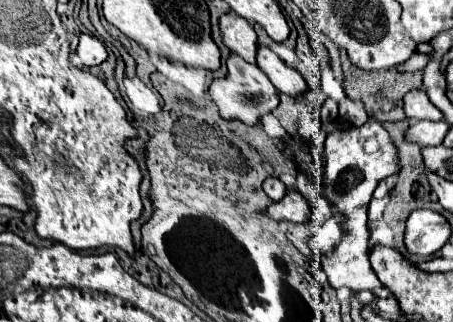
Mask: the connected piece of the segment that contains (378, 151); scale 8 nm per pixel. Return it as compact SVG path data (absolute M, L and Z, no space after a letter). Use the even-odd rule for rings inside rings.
M369 117L367 123L361 127L351 125L349 129L333 129L331 135L325 141L325 163L321 163L315 155L301 151L303 141L293 139L291 135L281 137L283 149L287 155L295 161L297 169L305 173L311 179L311 185L319 191L319 195L335 207L335 211L345 219L343 237L333 247L333 253L327 255L323 251L315 251L317 259L331 283L333 289L347 287L351 293L383 289L375 271L369 265L369 229L367 229L367 205L371 201L371 195L379 181L397 175L401 171L401 165L397 161L397 147L393 145L387 129L375 121L375 117Z

